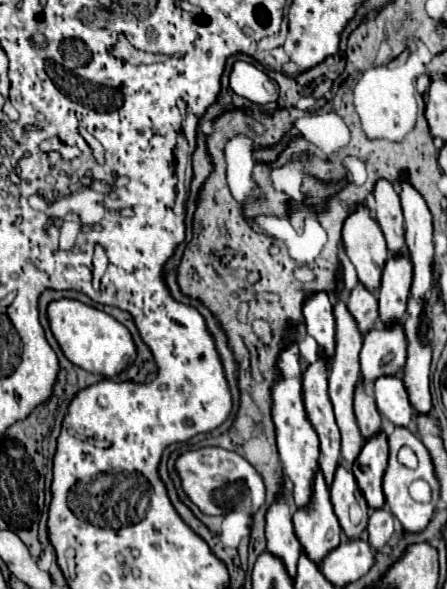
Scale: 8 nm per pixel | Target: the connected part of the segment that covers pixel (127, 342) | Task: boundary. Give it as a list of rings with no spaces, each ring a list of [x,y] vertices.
[[[56,300],[48,306],[48,320],[66,358],[92,374],[114,378],[136,360],[136,344],[130,330],[98,308],[86,306],[78,300]]]

